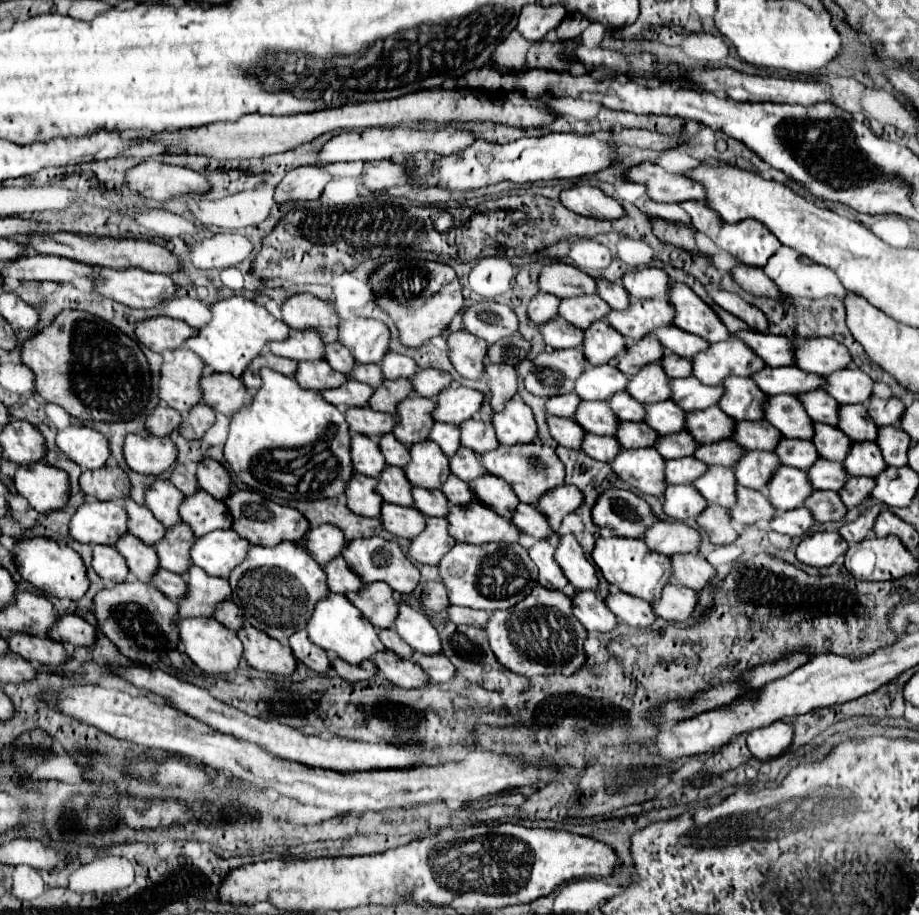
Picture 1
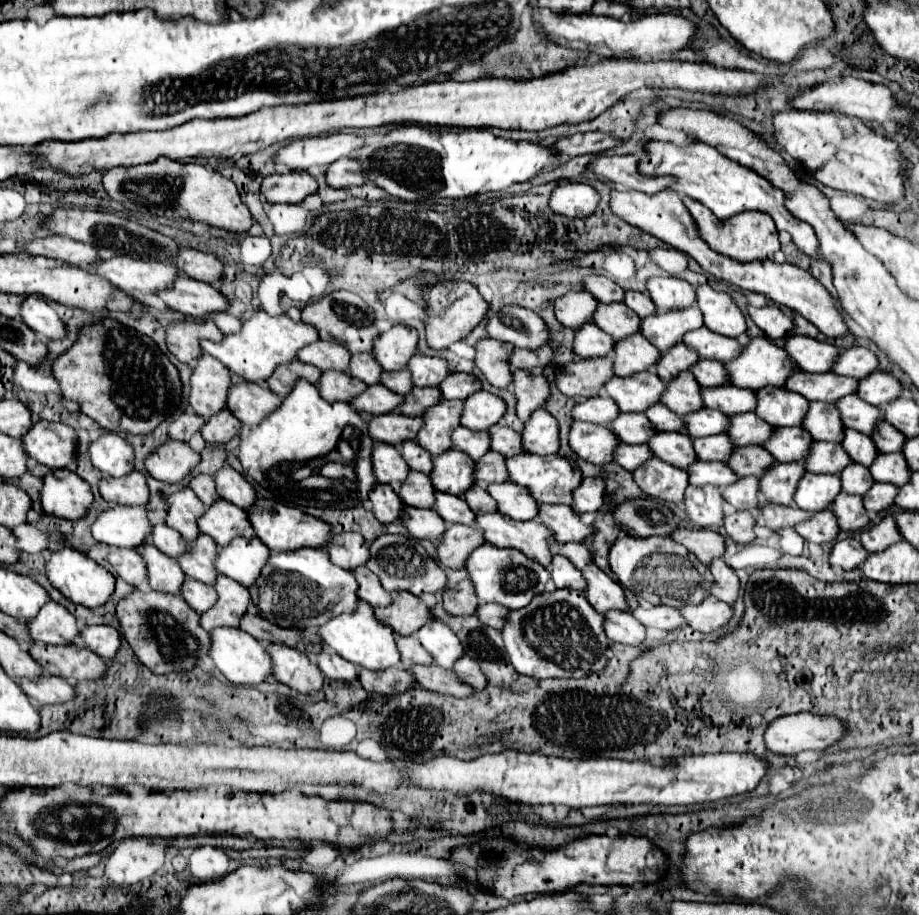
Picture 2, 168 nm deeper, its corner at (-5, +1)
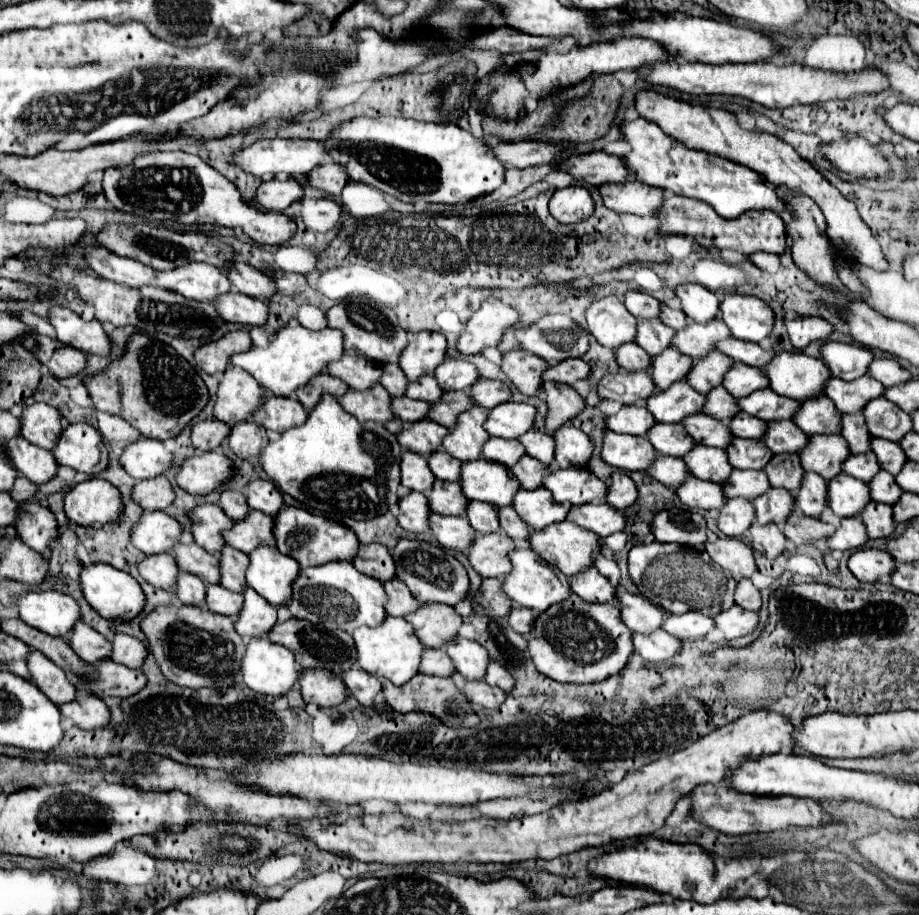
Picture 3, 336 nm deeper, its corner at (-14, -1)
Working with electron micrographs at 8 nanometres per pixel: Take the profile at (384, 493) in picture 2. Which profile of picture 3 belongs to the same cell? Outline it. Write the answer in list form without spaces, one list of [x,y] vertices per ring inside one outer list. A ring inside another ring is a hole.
[[[410,492],[408,496],[400,498],[398,502],[400,506],[400,514],[398,514],[398,524],[412,532],[412,534],[422,534],[422,532],[428,532],[428,516],[430,516],[430,510],[428,510],[428,500],[424,494],[420,492]]]

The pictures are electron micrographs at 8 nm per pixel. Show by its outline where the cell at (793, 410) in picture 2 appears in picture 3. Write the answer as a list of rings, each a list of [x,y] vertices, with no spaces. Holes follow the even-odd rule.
[[[826,396],[806,398],[800,402],[792,422],[806,434],[834,434],[840,432],[840,412],[832,408],[832,402]]]

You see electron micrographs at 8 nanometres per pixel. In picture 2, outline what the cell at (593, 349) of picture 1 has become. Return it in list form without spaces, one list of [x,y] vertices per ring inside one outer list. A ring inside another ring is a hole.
[[[633,334],[615,344],[615,374],[631,376],[649,370],[659,362],[659,350],[643,338],[643,334]]]

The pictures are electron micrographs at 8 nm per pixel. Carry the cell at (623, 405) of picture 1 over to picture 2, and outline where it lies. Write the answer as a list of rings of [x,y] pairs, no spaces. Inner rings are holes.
[[[655,404],[653,408],[649,408],[647,412],[647,418],[653,422],[653,426],[657,430],[671,430],[671,432],[685,432],[683,430],[683,418],[677,416],[675,412],[671,412],[667,406],[661,406],[661,404]]]

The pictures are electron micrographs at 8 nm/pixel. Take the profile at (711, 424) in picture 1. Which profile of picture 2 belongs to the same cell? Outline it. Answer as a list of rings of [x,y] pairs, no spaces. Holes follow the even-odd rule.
[[[737,414],[731,416],[731,426],[727,434],[737,446],[763,446],[767,438],[771,438],[771,430],[775,430],[771,424],[763,422],[757,414]]]

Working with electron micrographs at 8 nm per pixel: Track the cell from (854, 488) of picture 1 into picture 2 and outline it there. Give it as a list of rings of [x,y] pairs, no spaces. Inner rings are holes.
[[[875,482],[871,490],[863,496],[863,504],[869,512],[881,512],[895,504],[895,494],[899,494],[899,488],[893,484],[881,484]]]

